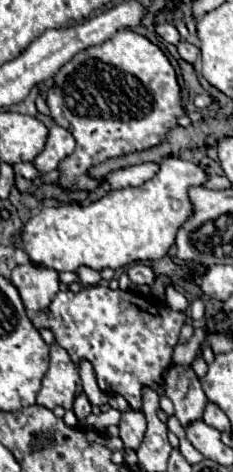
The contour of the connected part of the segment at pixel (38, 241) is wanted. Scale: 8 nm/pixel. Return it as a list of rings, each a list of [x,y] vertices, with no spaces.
[[[167,157],[159,165],[159,173],[139,187],[109,191],[87,207],[79,203],[43,207],[41,213],[31,217],[21,229],[23,251],[33,265],[59,273],[77,271],[83,265],[101,271],[105,267],[119,269],[135,261],[161,259],[175,243],[177,229],[189,217],[187,187],[203,185],[205,179],[207,175],[199,165]]]

